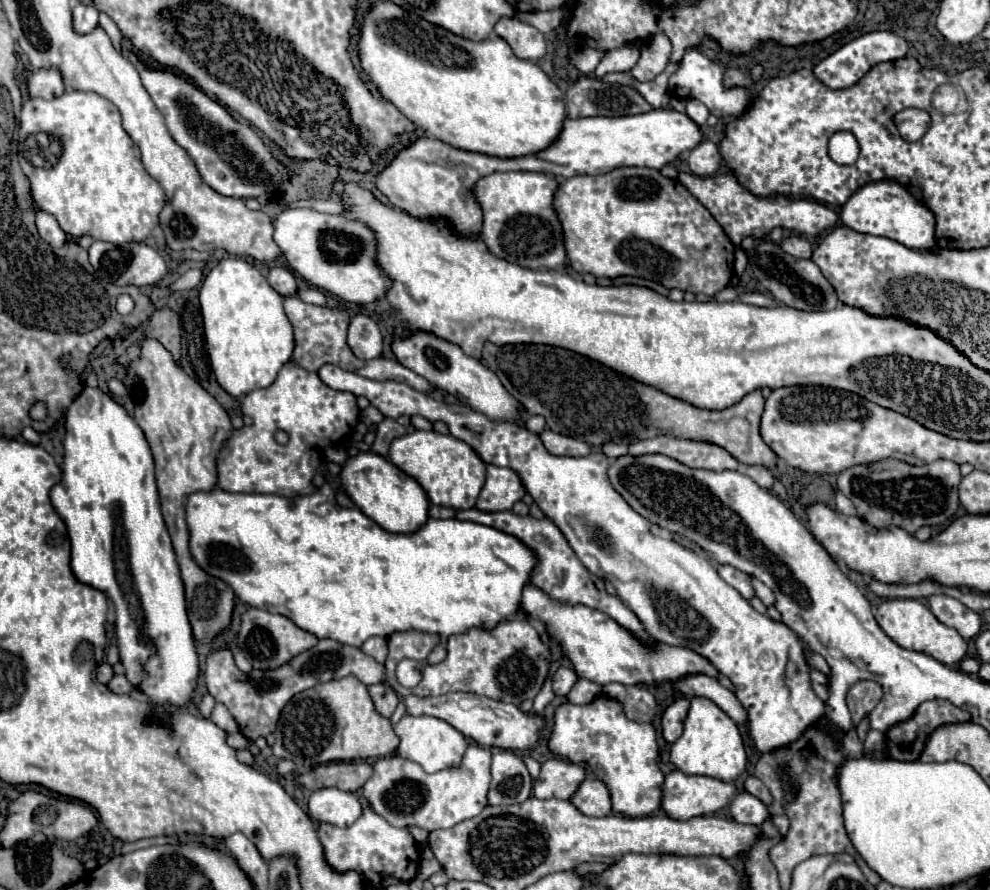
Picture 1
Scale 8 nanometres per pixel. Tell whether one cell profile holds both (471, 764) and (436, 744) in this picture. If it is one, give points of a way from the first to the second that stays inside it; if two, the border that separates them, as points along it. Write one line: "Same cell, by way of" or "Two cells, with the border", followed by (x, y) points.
Two cells, with the border (398, 754), (404, 759), (419, 763), (426, 770), (426, 773), (432, 774), (444, 769), (459, 767), (464, 755), (468, 752), (471, 742)

